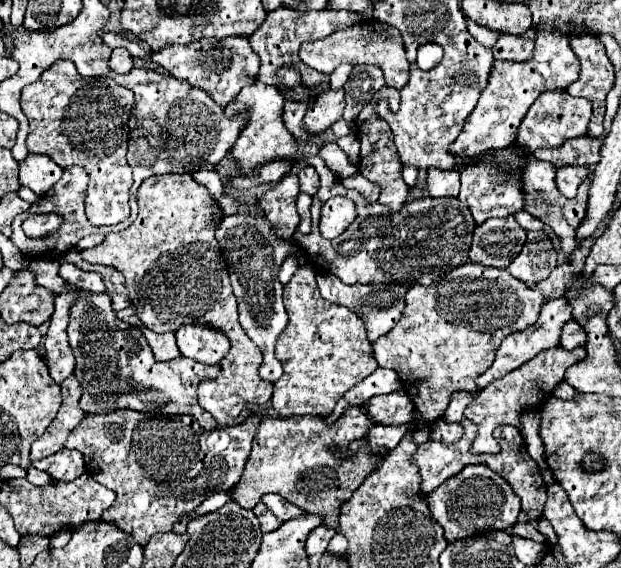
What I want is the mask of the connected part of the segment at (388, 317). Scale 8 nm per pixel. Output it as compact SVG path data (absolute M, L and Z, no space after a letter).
M318 273L316 283L318 283L324 299L328 299L330 303L348 307L364 321L370 343L374 343L378 337L386 335L398 323L398 319L402 317L404 307L406 307L404 297L406 297L408 289L404 289L400 285L384 285L384 283L380 283L380 285L344 285L336 275L330 275L330 273Z

